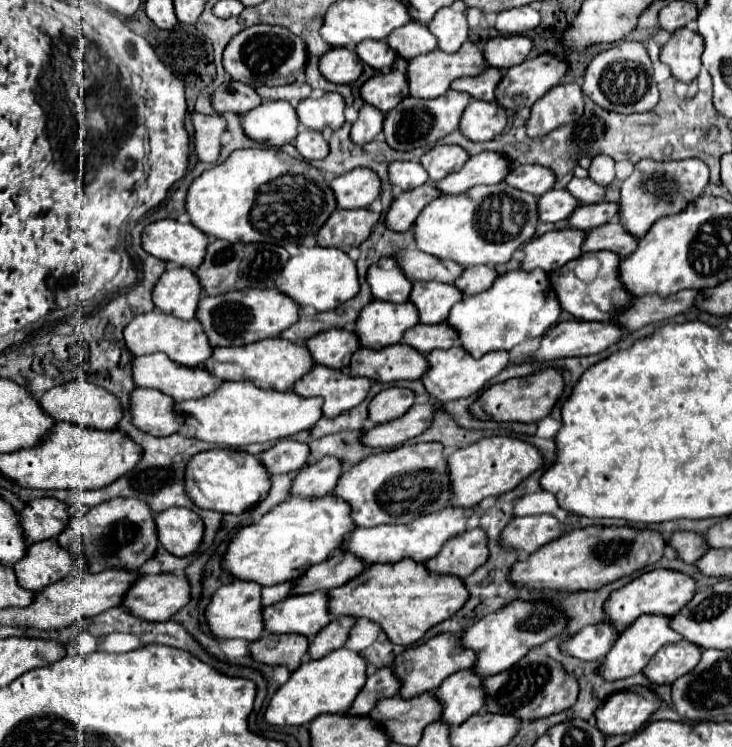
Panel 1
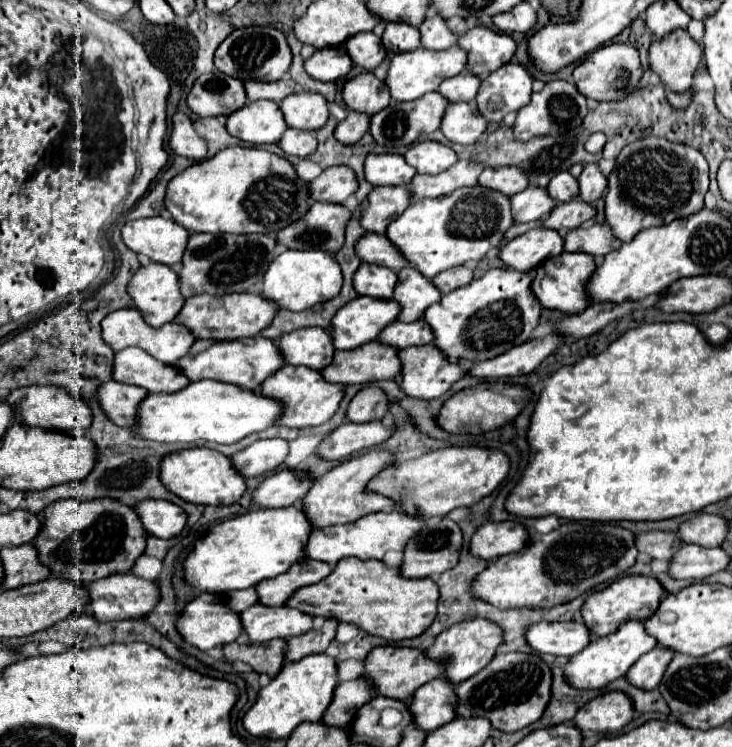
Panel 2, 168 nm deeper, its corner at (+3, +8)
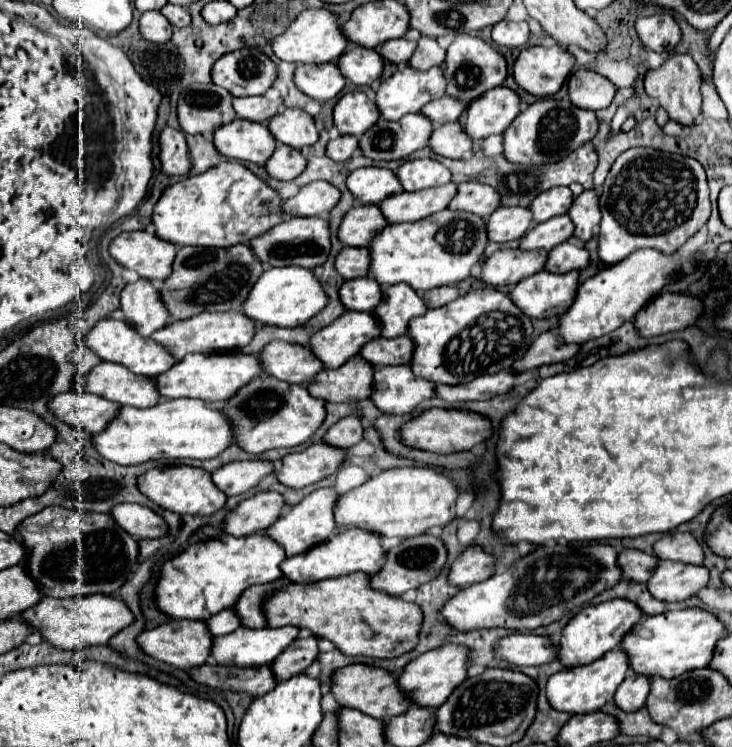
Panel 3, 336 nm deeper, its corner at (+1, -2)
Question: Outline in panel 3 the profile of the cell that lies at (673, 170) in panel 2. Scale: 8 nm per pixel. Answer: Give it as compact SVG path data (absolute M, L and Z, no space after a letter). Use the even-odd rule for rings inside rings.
M630 148L622 152L604 182L600 198L600 260L616 264L638 248L658 248L664 254L678 250L708 222L708 194L704 166L694 158L666 154L654 148Z

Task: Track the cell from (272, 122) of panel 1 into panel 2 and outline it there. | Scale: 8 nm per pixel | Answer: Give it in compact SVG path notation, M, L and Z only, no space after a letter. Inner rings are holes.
M272 100L250 102L226 118L226 130L254 146L280 142L286 128L284 116L280 116L280 108Z

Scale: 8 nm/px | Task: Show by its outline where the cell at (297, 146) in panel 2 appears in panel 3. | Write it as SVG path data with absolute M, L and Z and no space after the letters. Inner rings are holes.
M278 144L270 160L266 162L266 170L276 180L294 180L306 168L306 156L302 150L294 150L290 146Z

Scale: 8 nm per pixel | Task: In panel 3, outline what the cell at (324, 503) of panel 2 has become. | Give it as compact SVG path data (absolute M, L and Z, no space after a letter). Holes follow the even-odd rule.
M334 486L318 488L310 496L306 496L300 504L292 506L282 518L278 518L266 532L270 538L274 538L278 544L284 546L286 556L296 556L300 552L310 550L314 544L320 544L328 540L336 532L336 520L334 520L334 506L340 498L340 492Z

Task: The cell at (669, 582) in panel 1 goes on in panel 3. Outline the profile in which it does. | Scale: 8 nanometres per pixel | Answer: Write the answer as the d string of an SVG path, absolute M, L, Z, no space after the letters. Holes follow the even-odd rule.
M614 598L608 602L586 606L562 630L558 660L564 666L578 666L602 658L606 652L620 646L622 638L640 622L640 618L642 618L642 610L638 610L634 602L626 602L624 598Z

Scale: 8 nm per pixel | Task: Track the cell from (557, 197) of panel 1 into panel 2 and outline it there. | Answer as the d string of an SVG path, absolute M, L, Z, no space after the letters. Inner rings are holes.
M528 186L526 190L512 196L510 206L512 218L516 220L516 224L520 224L544 218L554 208L554 200L548 200L548 192L544 192L542 188Z

